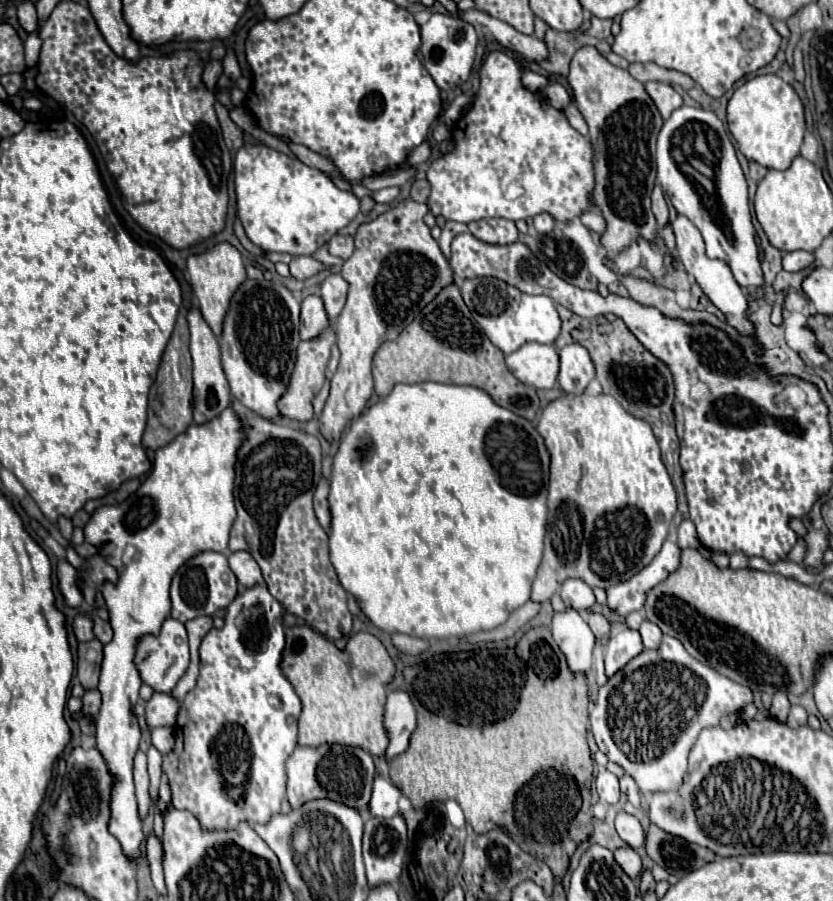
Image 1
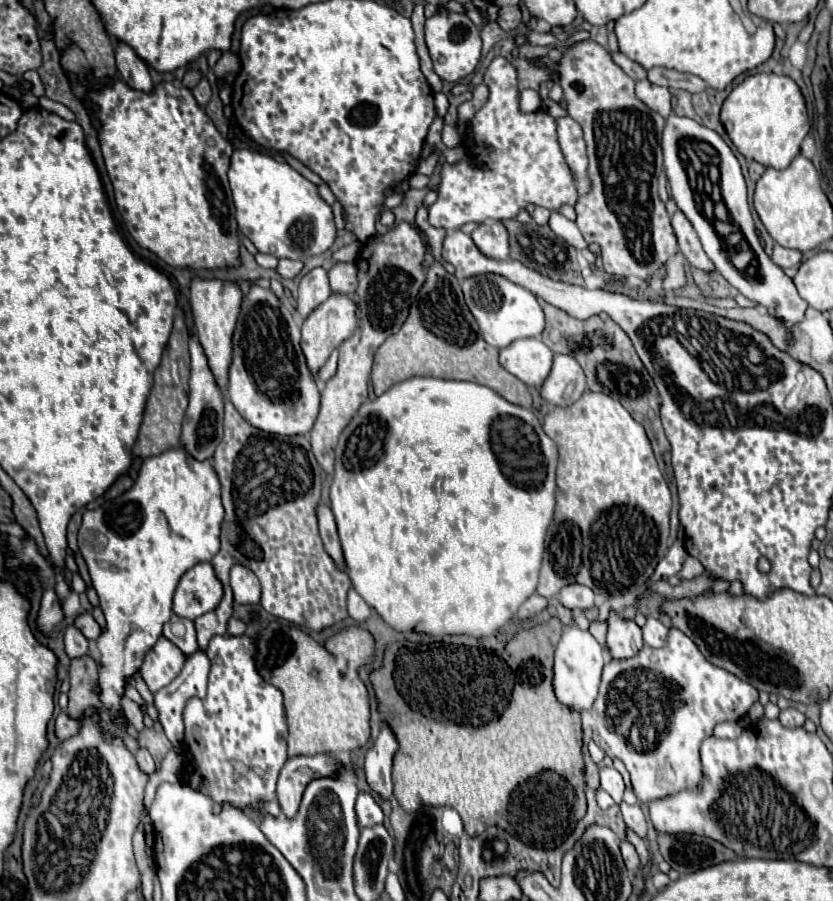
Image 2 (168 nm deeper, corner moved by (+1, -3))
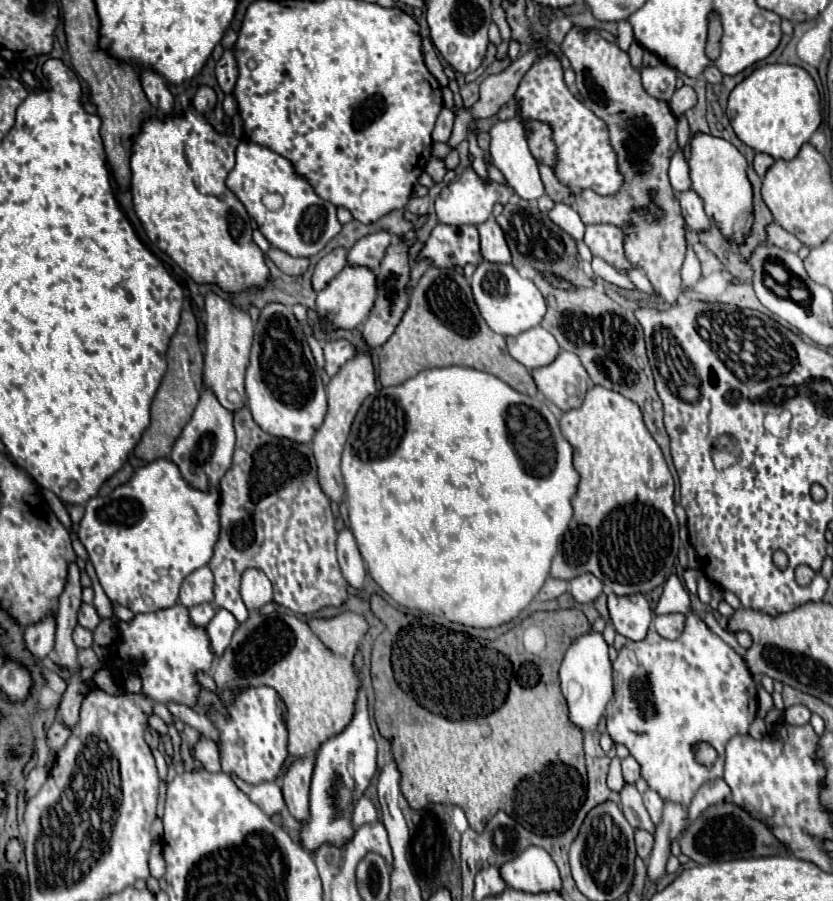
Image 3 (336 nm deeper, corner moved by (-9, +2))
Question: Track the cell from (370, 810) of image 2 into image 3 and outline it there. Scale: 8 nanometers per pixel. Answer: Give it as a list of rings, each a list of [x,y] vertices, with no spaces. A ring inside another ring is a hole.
[[[362,796],[360,802],[356,800],[354,812],[352,812],[352,824],[354,824],[354,828],[358,828],[362,824],[372,824],[374,820],[378,820],[378,810],[374,808],[374,804],[366,796]]]

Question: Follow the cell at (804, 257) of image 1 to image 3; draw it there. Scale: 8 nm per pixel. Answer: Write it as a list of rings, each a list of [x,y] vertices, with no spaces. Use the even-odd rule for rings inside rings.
[[[772,222],[772,224],[766,226],[766,246],[778,246],[782,250],[798,252],[802,244],[800,244],[800,240],[796,236],[792,236],[784,228],[780,228],[780,224]]]

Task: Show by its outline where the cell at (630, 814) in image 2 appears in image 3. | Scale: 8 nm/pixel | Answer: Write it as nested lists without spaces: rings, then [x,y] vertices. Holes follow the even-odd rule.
[[[648,788],[644,792],[644,806],[646,806],[652,822],[654,824],[660,824],[660,820],[662,820],[662,808],[664,808],[664,800],[660,798],[660,794]]]

